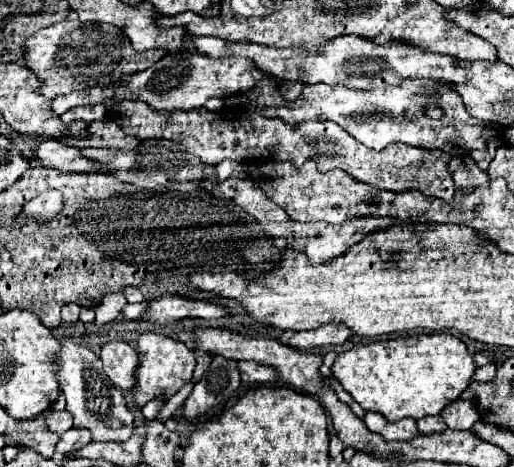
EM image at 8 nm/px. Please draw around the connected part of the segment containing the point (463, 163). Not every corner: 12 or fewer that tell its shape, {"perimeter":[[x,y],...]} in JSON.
{"perimeter":[[453,157],[455,187],[483,187],[489,183],[469,157]]}

